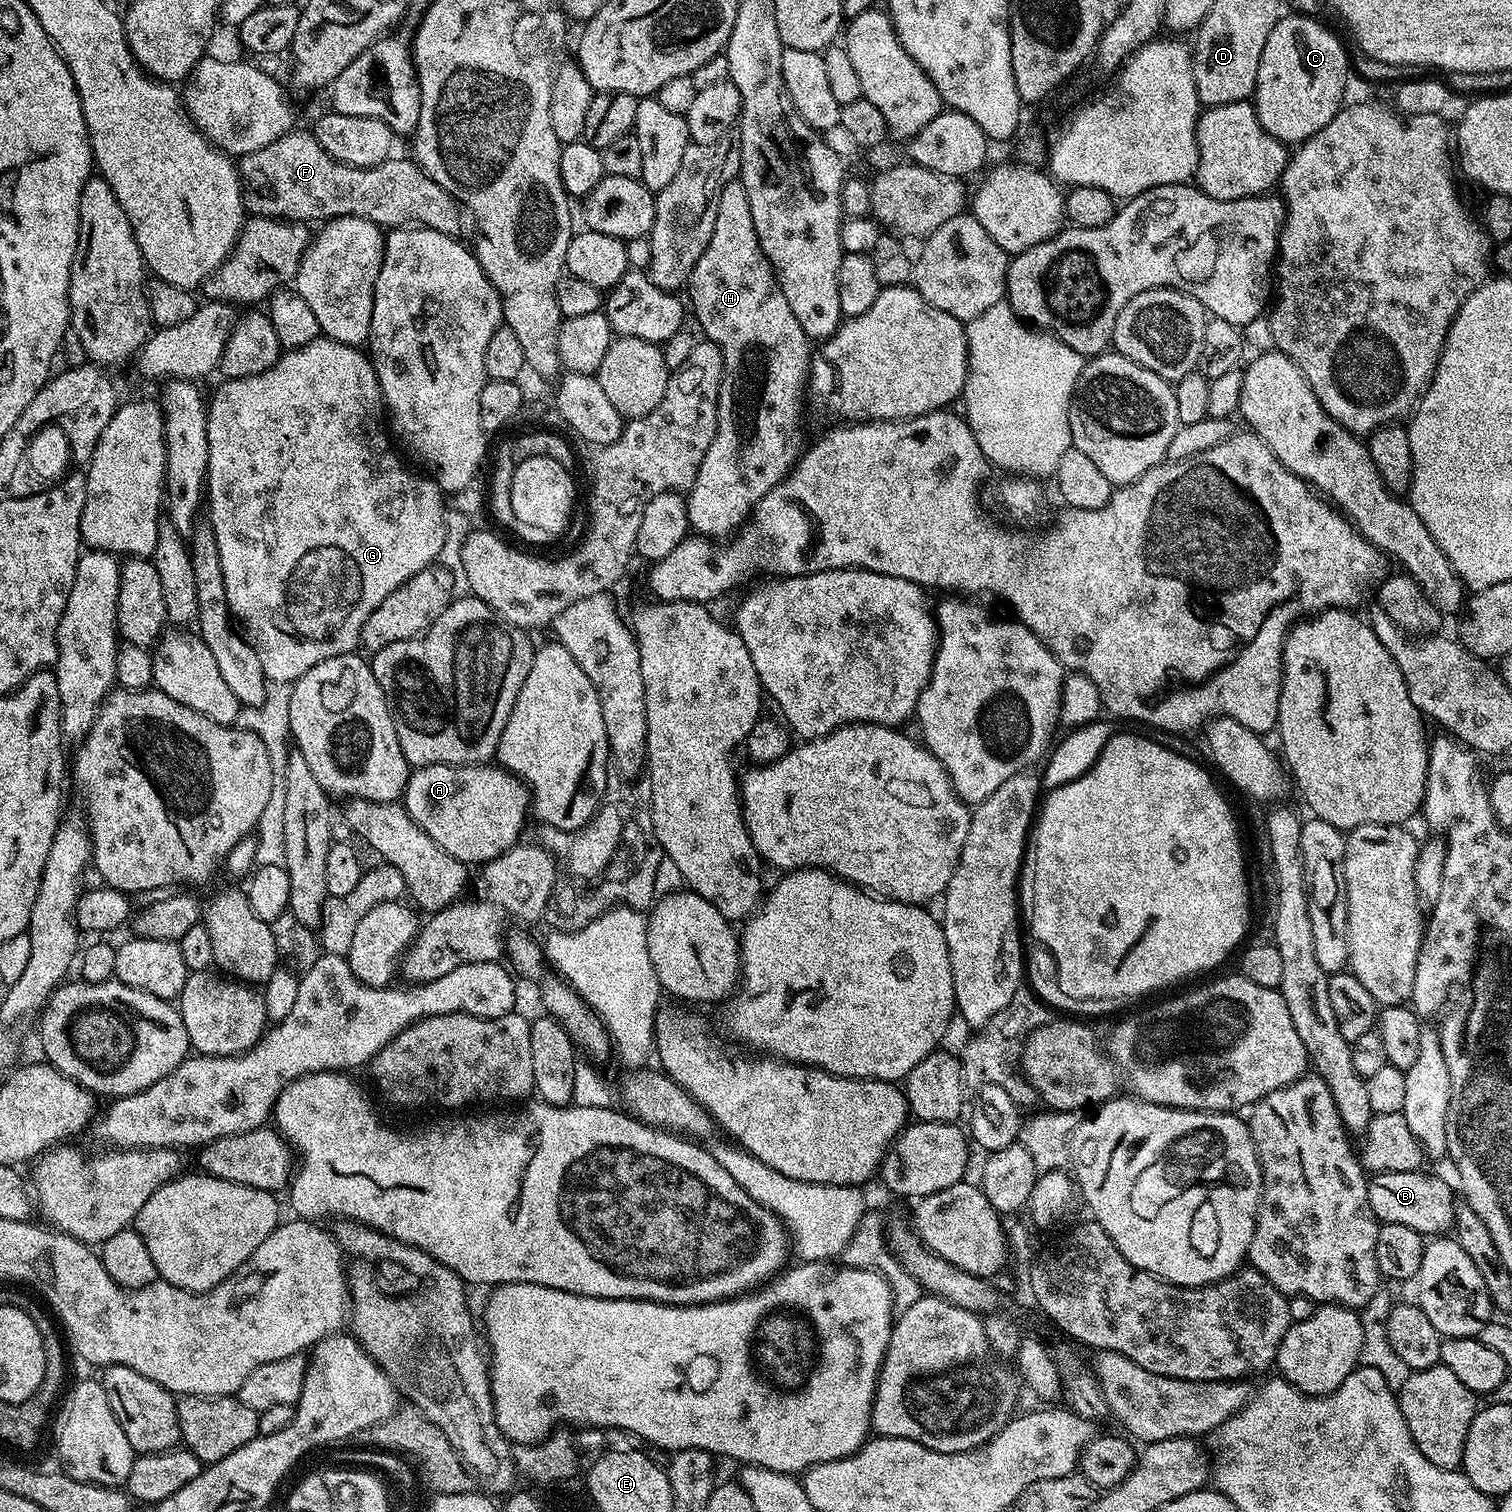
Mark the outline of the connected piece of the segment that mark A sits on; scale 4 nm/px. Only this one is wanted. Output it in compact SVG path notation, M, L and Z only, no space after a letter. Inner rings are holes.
M495 763L467 764L466 766L450 766L435 764L425 768L417 768L408 777L408 785L404 787L402 797L404 809L454 858L469 866L483 866L488 861L498 858L506 850L515 848L521 839L520 831L524 823L530 820L530 789L518 776L497 766Z

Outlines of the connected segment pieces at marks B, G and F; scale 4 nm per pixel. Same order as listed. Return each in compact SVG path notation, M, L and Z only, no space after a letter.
M1378 1172L1368 1181L1368 1198L1370 1210L1374 1210L1381 1224L1397 1224L1410 1226L1410 1230L1418 1230L1425 1238L1444 1234L1452 1228L1452 1220L1456 1217L1458 1196L1444 1180L1436 1176L1424 1176L1418 1172Z
M321 334L306 346L287 349L262 373L254 374L252 377L225 379L207 401L206 520L212 526L214 542L218 542L218 562L222 564L226 602L239 631L254 650L254 654L258 654L265 677L272 682L277 680L280 683L277 685L280 686L288 686L300 680L302 674L318 666L318 662L355 653L360 644L360 631L366 618L370 618L370 614L374 614L374 610L378 610L378 606L382 606L382 601L389 594L394 594L394 590L398 590L402 582L414 578L418 570L433 567L439 561L440 551L446 542L445 493L441 492L436 481L427 475L415 476L392 453L393 441L386 431L386 409L384 398L380 395L376 371L371 359L360 352L363 351L355 344L334 342Z
M293 130L270 142L270 146L239 157L238 167L247 211L258 216L297 222L327 222L333 216L357 216L385 230L421 224L459 237L465 216L459 202L430 179L415 159L396 159L389 158L369 168L350 166L326 154L311 131Z

